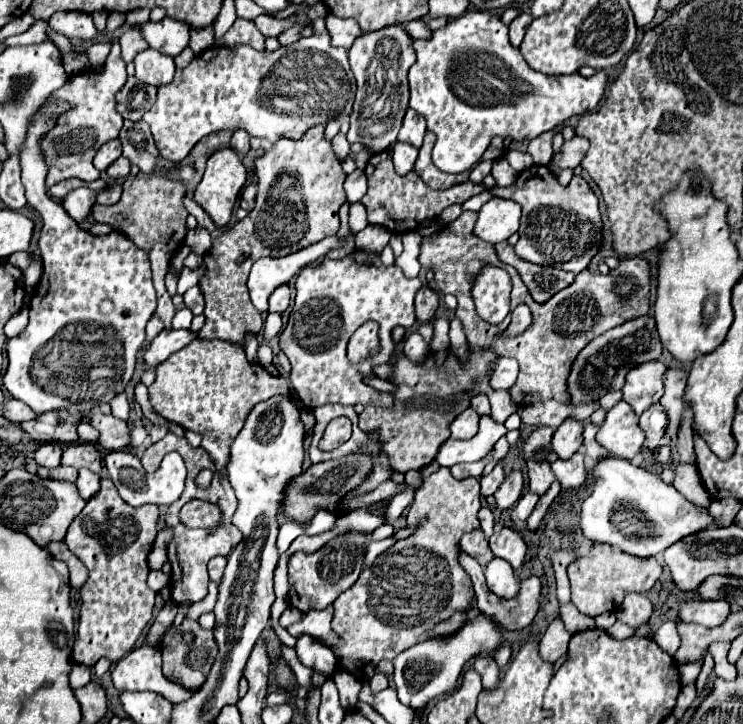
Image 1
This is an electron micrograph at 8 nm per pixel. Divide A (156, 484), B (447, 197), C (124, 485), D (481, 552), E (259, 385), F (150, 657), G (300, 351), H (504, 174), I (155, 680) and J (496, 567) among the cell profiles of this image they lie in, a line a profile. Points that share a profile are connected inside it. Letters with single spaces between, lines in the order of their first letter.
A C
B
D
E
F I
G
H
J

